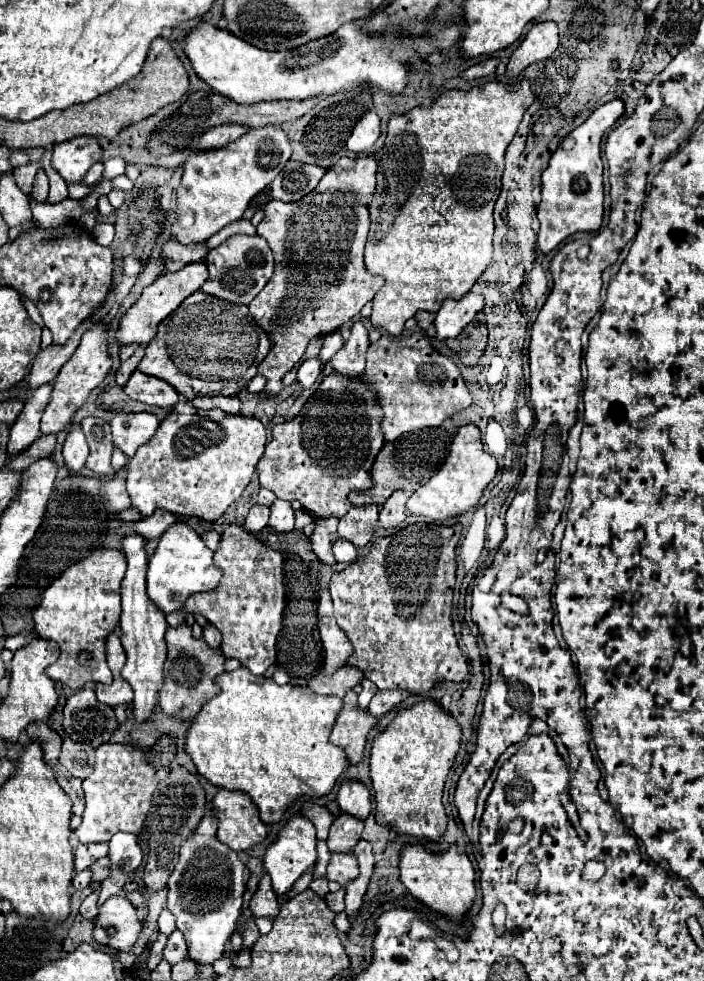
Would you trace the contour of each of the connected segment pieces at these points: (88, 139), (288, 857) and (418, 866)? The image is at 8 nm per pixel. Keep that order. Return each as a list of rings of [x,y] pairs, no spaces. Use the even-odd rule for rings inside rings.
[[[78,136],[66,142],[54,144],[52,166],[66,182],[78,184],[92,164],[100,162],[102,148],[94,136]]]
[[[296,814],[292,820],[288,820],[288,824],[278,832],[276,840],[266,848],[264,852],[264,870],[270,874],[272,878],[272,888],[274,892],[280,896],[280,894],[286,894],[292,884],[298,880],[298,876],[302,872],[306,872],[314,862],[316,862],[316,830],[314,830],[314,824],[302,816],[302,814]]]
[[[408,844],[400,852],[400,882],[408,888],[412,896],[430,906],[434,912],[440,912],[452,920],[460,920],[476,898],[474,888],[474,866],[466,852],[458,850],[458,844],[452,844],[444,852],[430,852],[422,844]]]

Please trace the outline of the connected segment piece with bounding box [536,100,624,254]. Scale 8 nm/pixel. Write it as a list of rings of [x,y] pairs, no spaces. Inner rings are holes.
[[[610,100],[598,106],[584,124],[574,128],[568,136],[574,140],[572,148],[558,148],[548,168],[542,172],[542,202],[536,208],[536,216],[540,220],[538,232],[538,250],[548,254],[558,244],[562,244],[568,236],[576,232],[592,232],[602,226],[602,202],[604,202],[604,184],[602,184],[602,156],[600,142],[608,128],[612,128],[618,118],[624,114],[622,100]]]

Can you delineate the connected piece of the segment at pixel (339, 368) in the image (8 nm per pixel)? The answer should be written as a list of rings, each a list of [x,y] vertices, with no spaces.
[[[354,322],[350,330],[350,338],[342,346],[342,350],[330,360],[330,366],[340,374],[348,374],[348,376],[362,374],[366,366],[368,346],[370,346],[368,330],[364,328],[362,322]]]

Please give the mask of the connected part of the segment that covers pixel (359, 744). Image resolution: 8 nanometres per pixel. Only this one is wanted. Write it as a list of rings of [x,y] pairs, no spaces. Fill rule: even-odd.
[[[352,690],[342,698],[342,710],[332,726],[330,742],[340,746],[346,752],[350,764],[358,764],[362,760],[362,750],[366,744],[368,730],[376,724],[376,718],[368,712],[360,710],[356,704],[356,694]]]

